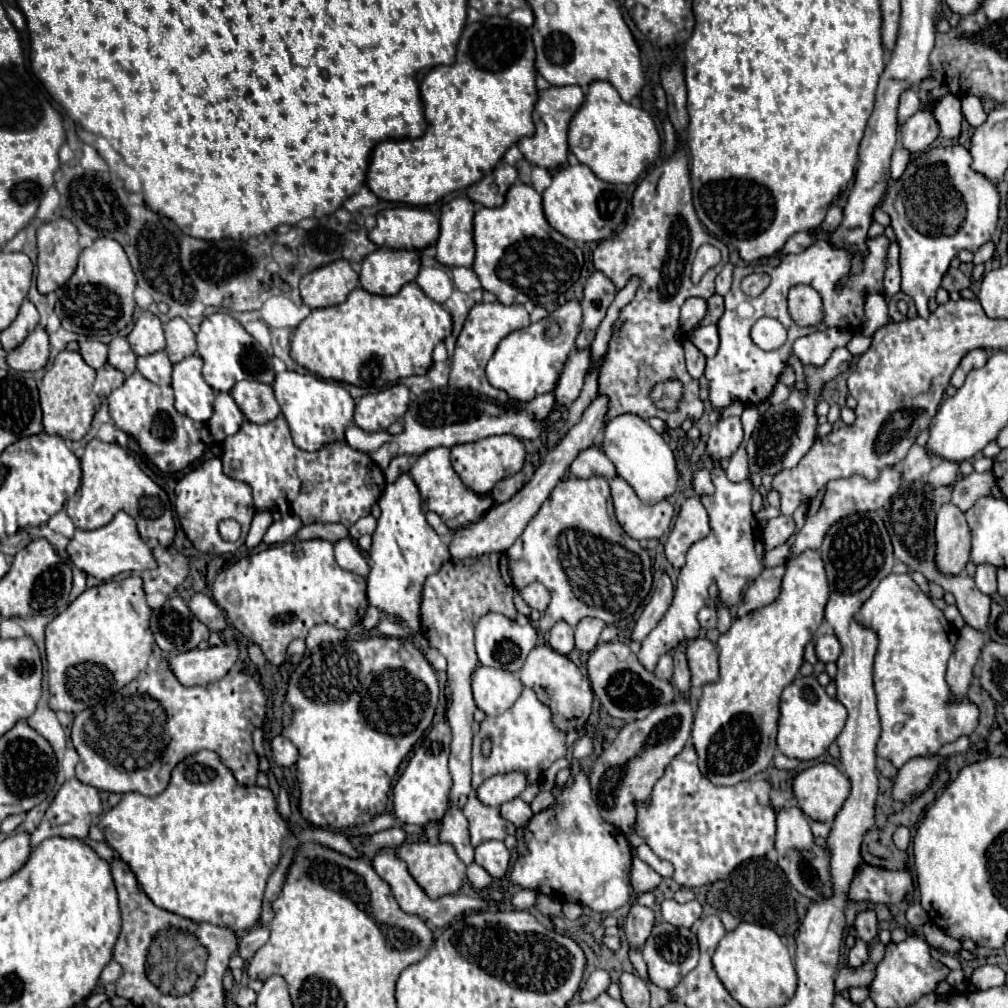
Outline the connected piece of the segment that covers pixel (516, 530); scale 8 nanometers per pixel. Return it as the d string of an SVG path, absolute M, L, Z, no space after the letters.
M600 396L596 398L582 414L582 420L558 442L558 446L554 450L550 450L542 462L542 466L534 472L532 480L508 502L500 504L498 508L492 508L484 520L474 522L472 526L460 528L454 532L452 542L450 542L450 554L454 560L462 560L462 558L470 558L470 556L482 556L482 554L490 554L490 552L506 552L512 542L524 532L524 526L532 520L532 516L536 514L536 510L542 506L542 502L550 496L550 492L554 490L554 486L564 478L566 470L570 468L570 464L574 462L574 458L590 448L596 440L596 436L602 430L604 424L604 416L608 412L608 398Z

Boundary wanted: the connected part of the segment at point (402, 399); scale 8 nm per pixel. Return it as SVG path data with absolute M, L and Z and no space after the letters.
M396 384L380 394L362 396L356 404L354 422L366 432L388 430L388 426L400 420L410 404L410 390L402 384Z

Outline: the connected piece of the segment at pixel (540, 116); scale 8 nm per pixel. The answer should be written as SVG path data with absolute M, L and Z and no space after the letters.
M550 86L548 90L540 92L540 98L534 106L534 126L536 126L536 134L532 138L522 138L518 142L520 152L524 154L524 158L540 168L546 170L554 170L562 164L566 164L566 156L568 156L568 124L572 120L572 116L576 114L576 110L582 106L584 102L584 92L580 86Z

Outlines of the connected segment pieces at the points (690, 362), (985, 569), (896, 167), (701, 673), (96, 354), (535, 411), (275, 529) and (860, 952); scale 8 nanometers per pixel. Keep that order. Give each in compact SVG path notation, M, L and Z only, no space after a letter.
M686 342L684 344L684 350L686 350L686 368L688 368L690 376L692 378L700 378L704 374L706 356L692 342Z
M978 564L974 580L982 594L992 596L996 592L996 568L992 564Z
M896 146L894 148L894 156L892 156L892 166L890 166L892 180L900 178L900 174L906 170L908 162L910 162L910 152L906 148L902 148L902 146Z
M692 640L686 648L686 656L692 672L692 686L696 692L702 686L718 680L718 650L710 640Z
M84 340L80 342L80 354L88 366L98 370L108 360L108 346L98 340Z
M554 392L536 396L536 398L530 400L528 404L524 404L524 410L526 410L528 414L532 414L536 420L542 420L552 408L554 408Z
M286 516L286 518L282 518L282 520L274 522L274 524L268 528L268 532L264 534L264 544L268 544L268 546L272 546L272 544L282 544L282 542L290 540L290 538L300 530L300 526L302 526L302 522L300 522L300 518L296 518L296 516Z
M856 940L856 946L848 954L848 966L860 968L868 960L868 946L862 940Z

